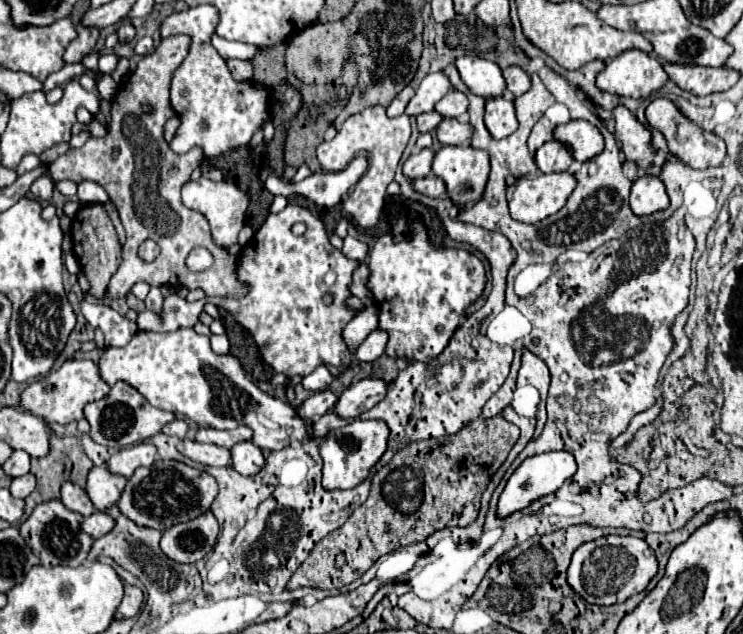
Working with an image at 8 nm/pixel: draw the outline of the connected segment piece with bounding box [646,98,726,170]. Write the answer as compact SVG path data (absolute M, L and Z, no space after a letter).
M656 98L648 104L646 108L646 120L652 128L660 130L668 142L668 150L672 156L676 156L678 160L682 160L684 164L688 164L690 168L696 170L704 170L710 166L720 166L724 156L726 156L726 144L724 140L720 140L714 132L706 132L702 128L698 128L696 124L692 124L686 116L682 116L682 112L676 108L674 102L670 102L668 98Z

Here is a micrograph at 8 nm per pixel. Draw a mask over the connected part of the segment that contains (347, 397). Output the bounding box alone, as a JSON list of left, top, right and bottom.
[332,378,388,418]

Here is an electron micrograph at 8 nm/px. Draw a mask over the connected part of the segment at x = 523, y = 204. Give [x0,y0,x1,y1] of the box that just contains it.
[506,172,576,224]

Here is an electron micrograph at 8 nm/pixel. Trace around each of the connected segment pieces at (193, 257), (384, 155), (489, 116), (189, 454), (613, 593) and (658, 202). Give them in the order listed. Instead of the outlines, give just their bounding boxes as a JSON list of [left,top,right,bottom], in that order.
[[186,248,212,272],[316,106,410,228],[484,96,518,138],[178,438,230,466],[568,536,658,606],[630,176,668,216]]

